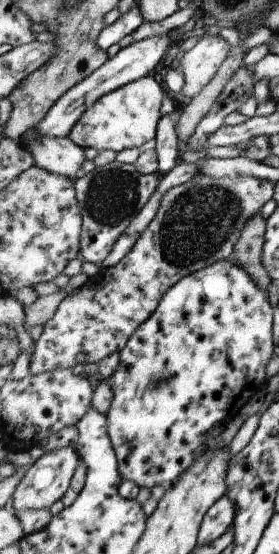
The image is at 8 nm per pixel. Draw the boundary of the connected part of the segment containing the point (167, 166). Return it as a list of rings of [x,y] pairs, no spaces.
[[[169,115],[161,118],[154,147],[159,154],[159,176],[171,172],[179,163],[179,136]]]

